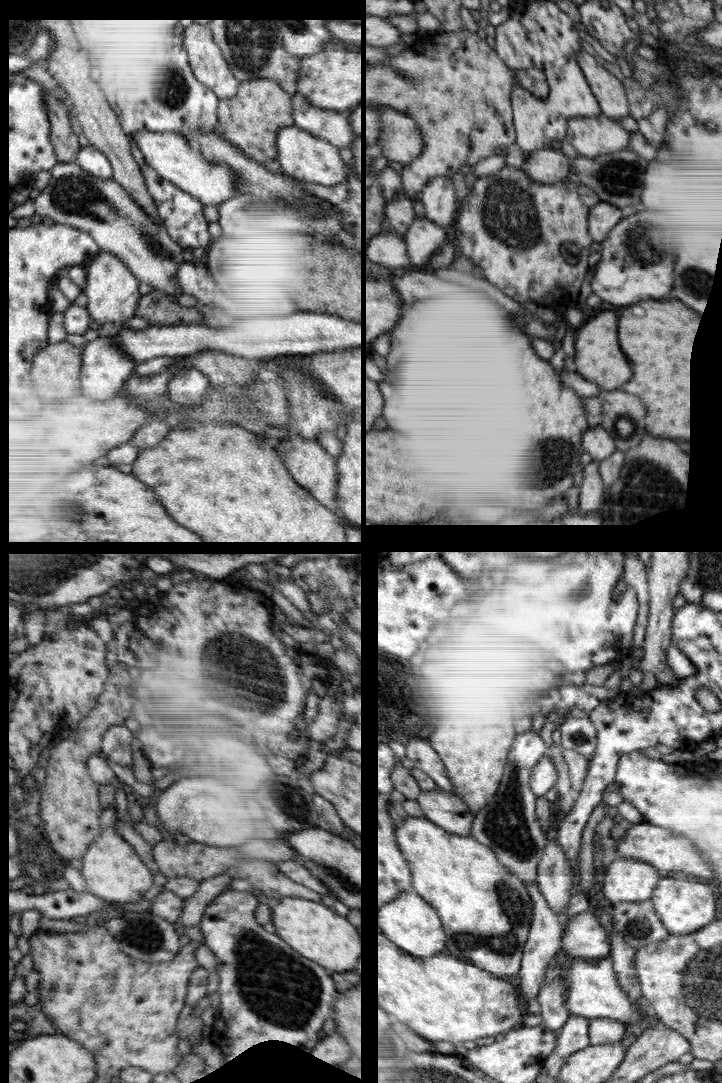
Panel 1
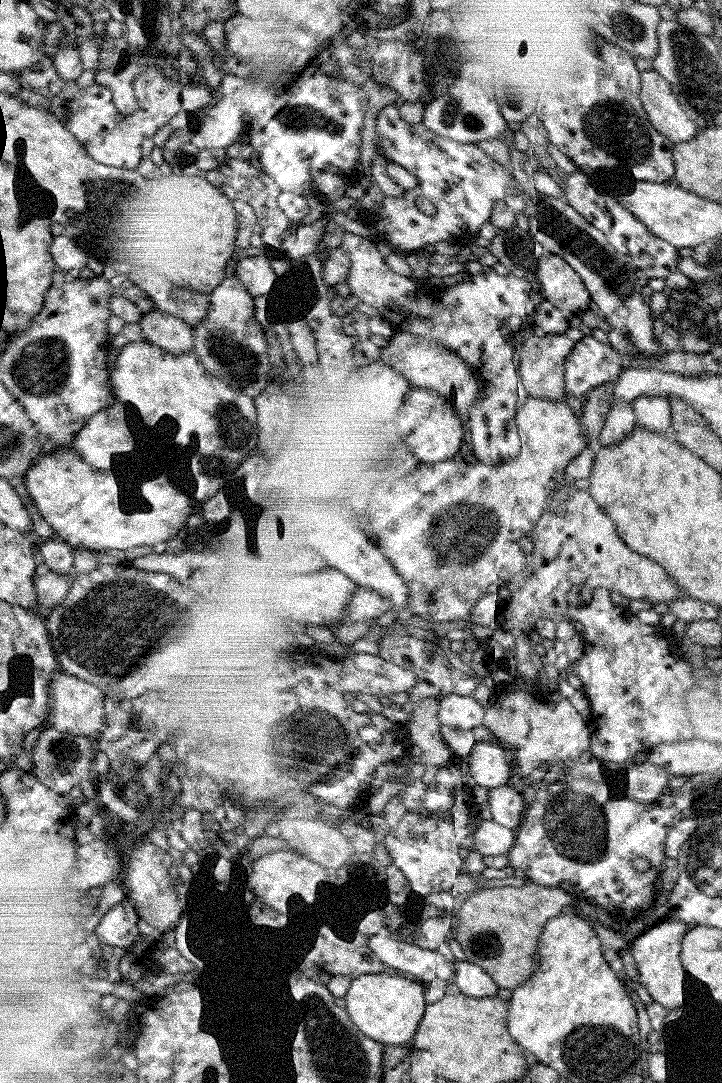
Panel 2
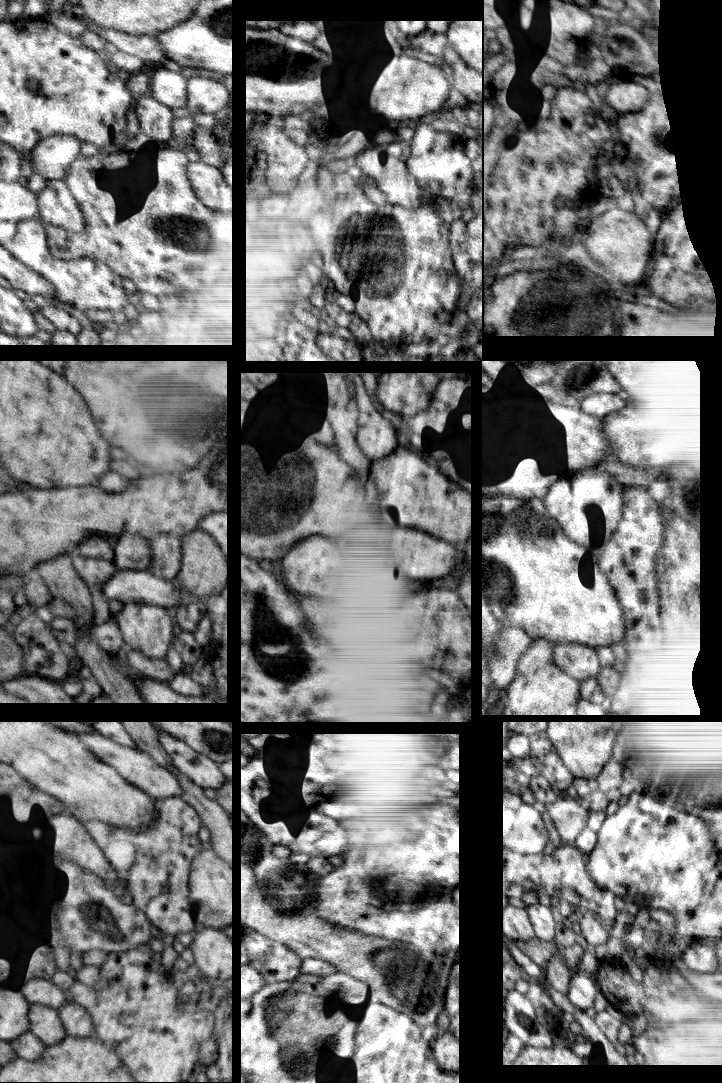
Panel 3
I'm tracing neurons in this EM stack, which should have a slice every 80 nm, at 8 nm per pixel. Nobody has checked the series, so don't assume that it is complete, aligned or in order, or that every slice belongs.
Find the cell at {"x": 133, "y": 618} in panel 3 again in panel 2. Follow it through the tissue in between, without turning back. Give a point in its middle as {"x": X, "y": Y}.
{"x": 561, "y": 285}

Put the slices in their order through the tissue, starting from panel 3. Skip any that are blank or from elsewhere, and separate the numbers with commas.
3, 1, 2

